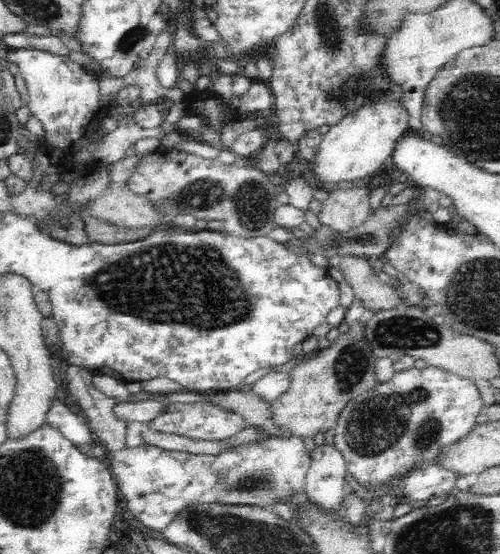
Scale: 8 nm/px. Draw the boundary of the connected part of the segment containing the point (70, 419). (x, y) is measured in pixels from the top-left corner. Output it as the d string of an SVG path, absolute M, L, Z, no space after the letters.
M55 401L55 405L49 411L47 423L51 423L53 427L61 429L63 435L73 441L77 447L79 445L95 445L93 443L93 431L89 427L89 421L85 415L75 415L71 413L65 405L61 405L59 401Z

